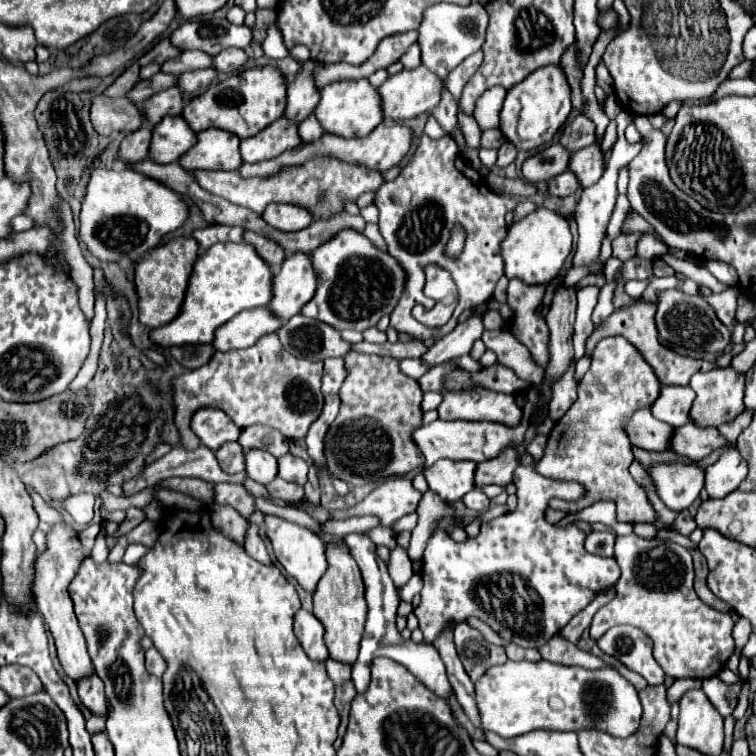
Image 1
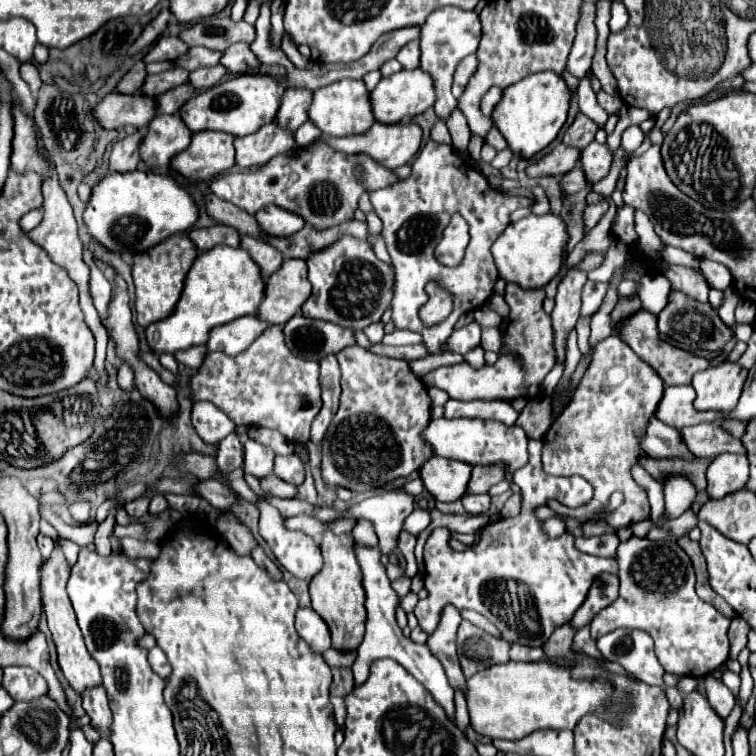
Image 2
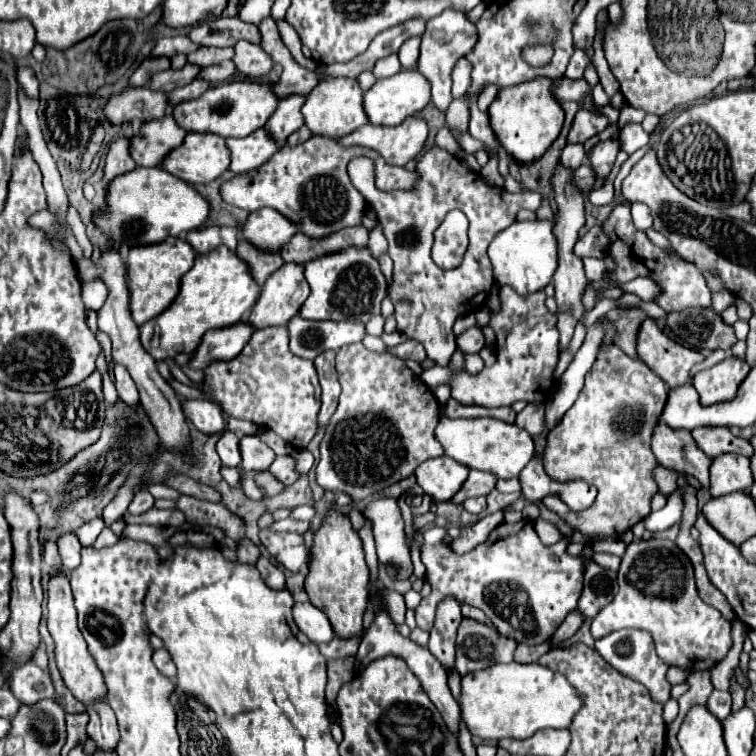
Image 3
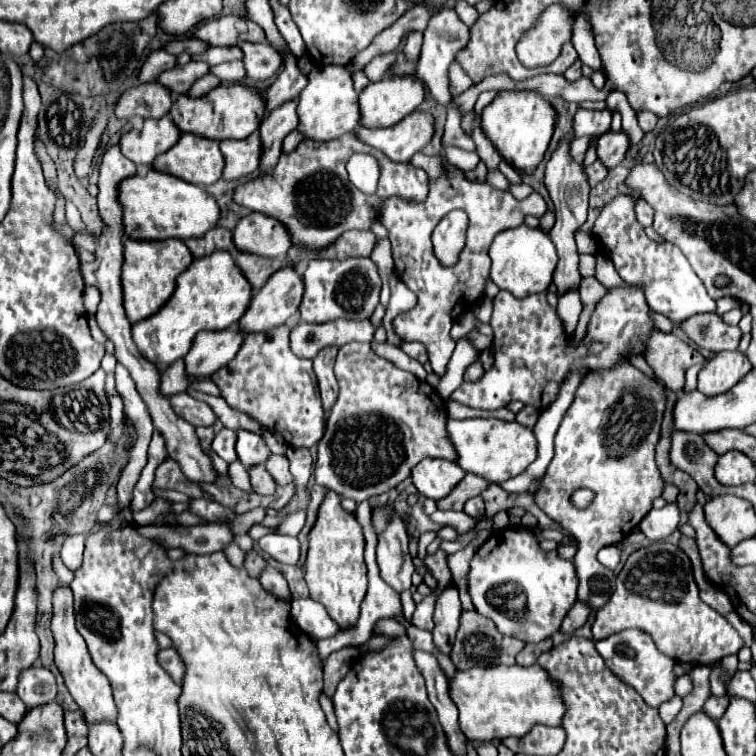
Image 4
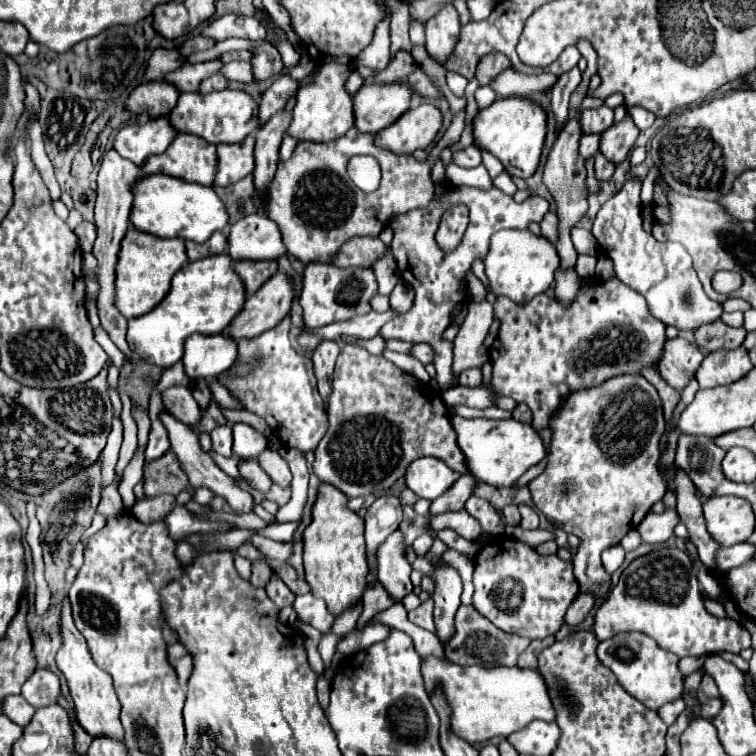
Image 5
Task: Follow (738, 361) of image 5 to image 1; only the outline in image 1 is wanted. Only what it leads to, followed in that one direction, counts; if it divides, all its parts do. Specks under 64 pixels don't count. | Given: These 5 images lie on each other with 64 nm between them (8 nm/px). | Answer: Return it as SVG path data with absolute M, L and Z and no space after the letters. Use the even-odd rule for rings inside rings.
M714 368L710 372L700 372L690 380L690 388L696 392L696 400L690 410L690 418L700 428L718 428L732 422L744 412L744 374L732 368Z

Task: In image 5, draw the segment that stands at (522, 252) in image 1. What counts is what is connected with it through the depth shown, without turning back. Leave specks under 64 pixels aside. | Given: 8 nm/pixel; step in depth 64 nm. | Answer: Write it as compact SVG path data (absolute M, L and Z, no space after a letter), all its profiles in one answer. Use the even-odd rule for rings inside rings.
M500 230L492 236L490 252L484 260L486 276L490 280L492 292L496 296L508 296L510 300L522 304L530 302L536 294L542 294L554 282L554 272L560 264L556 248L552 242L542 236L532 234L530 230Z

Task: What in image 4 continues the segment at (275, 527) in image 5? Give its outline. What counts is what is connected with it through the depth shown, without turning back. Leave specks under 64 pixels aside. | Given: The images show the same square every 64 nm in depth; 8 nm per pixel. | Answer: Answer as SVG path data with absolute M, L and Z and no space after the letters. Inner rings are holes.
M299 511L289 515L276 529L275 533L289 536L297 536L306 521L306 511Z

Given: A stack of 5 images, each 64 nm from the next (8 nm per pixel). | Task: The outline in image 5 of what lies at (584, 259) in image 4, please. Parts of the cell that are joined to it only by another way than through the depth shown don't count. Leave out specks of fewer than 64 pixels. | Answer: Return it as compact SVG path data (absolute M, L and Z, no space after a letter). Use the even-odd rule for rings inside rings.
M578 256L576 262L576 272L582 280L588 280L594 276L594 266L596 266L596 258L594 256Z

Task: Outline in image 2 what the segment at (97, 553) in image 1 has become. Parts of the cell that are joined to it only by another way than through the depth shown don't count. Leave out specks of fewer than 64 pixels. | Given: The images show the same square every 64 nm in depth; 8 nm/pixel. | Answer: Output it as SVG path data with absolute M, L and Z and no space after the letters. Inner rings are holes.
M112 510L108 514L108 518L98 524L98 530L94 534L94 546L96 546L96 552L100 556L106 556L108 552L112 552L112 548L110 548L110 532L112 532L112 526L114 526L114 514L116 514L116 510Z

